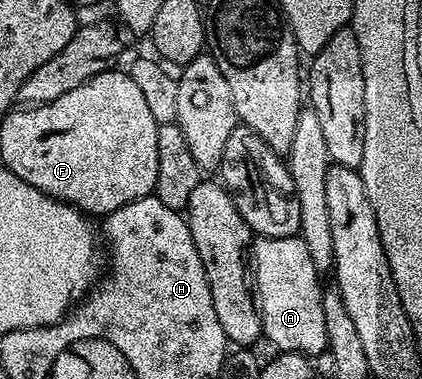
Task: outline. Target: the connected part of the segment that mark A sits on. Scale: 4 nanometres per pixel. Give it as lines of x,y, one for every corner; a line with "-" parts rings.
299,235
253,239
250,245
250,276
254,281
256,307
260,309
263,339
268,339
277,353
299,352
307,358
314,358
327,349
321,277
314,262
310,262
306,242

